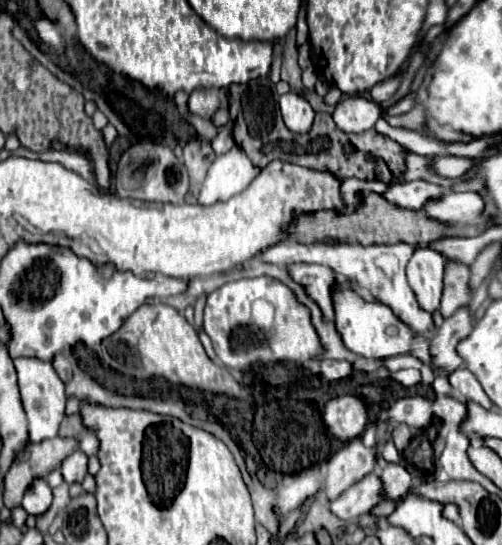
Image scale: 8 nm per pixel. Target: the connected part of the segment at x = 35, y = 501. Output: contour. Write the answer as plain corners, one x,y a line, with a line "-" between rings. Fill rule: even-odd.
37,479
31,483
31,487
27,489
21,507
29,513
29,515
41,515
49,509
51,505
51,487
47,485
45,479

